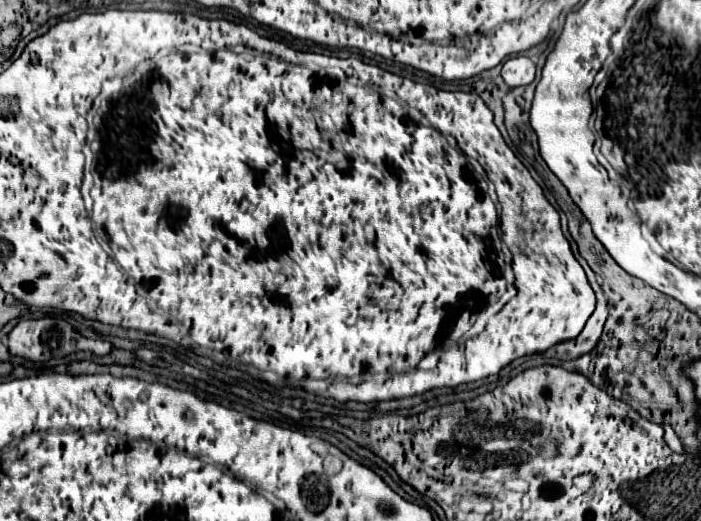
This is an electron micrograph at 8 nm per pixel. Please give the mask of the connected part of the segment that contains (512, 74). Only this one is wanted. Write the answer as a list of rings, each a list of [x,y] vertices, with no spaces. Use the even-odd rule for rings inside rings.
[[[514,56],[514,58],[508,58],[502,66],[502,78],[504,82],[510,86],[510,88],[516,88],[516,86],[526,86],[534,80],[534,62],[526,56]]]

